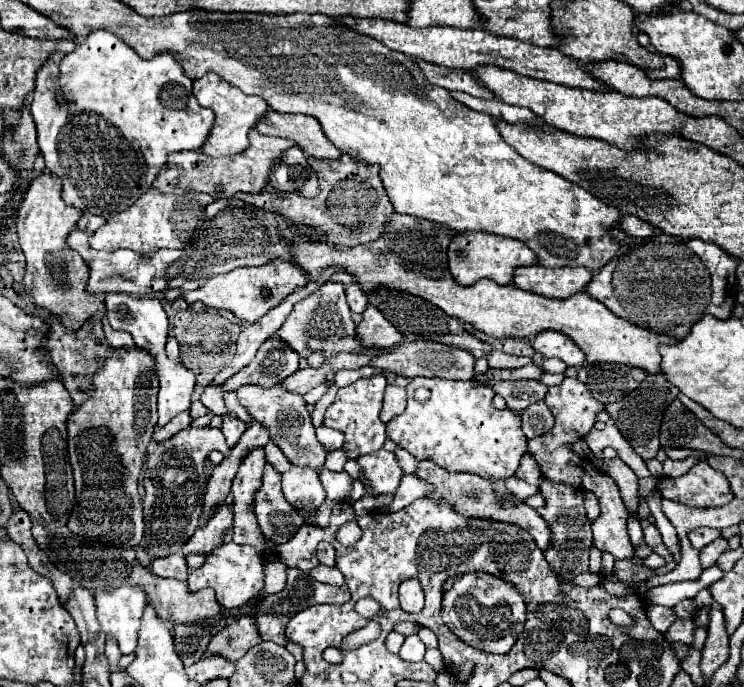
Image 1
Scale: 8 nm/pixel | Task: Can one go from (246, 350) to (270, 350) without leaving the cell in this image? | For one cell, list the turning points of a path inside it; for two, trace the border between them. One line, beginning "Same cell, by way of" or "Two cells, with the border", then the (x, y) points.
Two cells, with the border (223, 385), (227, 382), (227, 379), (235, 376), (243, 367), (246, 367), (255, 358), (259, 347), (269, 337), (275, 335)

